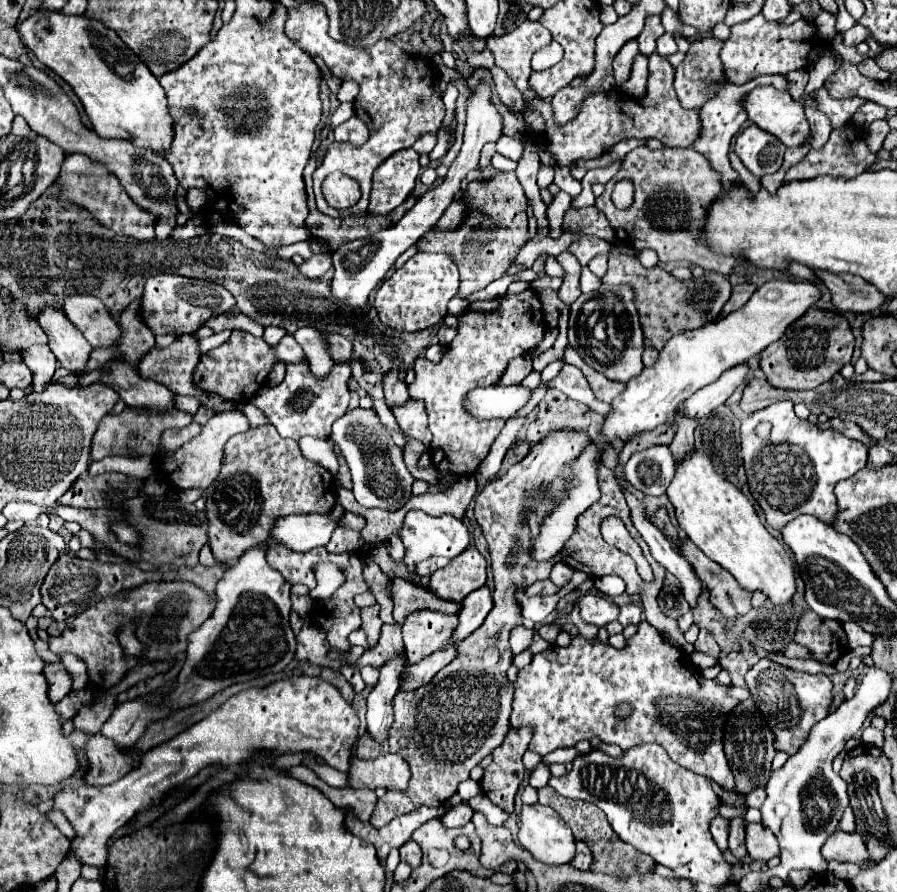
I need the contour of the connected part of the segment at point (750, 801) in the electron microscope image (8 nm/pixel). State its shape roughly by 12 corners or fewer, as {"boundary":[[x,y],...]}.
{"boundary":[[763,788],[746,795],[746,805],[760,809],[766,799]]}

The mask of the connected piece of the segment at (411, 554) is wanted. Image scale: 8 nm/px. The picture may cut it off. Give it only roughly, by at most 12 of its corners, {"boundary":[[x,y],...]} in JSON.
{"boundary":[[412,510],[400,538],[404,564],[428,556],[458,556],[470,542],[468,528],[450,514]]}

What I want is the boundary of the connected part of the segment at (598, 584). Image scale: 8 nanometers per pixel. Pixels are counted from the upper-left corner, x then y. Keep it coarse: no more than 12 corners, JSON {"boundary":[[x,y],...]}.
{"boundary":[[620,576],[594,578],[594,588],[604,596],[618,596],[626,590]]}

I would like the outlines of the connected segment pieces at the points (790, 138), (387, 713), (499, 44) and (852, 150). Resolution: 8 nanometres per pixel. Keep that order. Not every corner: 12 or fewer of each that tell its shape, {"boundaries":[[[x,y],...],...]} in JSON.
{"boundaries":[[[754,88],[748,120],[788,148],[810,146],[804,106],[788,92]],[[404,660],[380,668],[368,696],[368,734],[388,738],[394,724],[392,698],[400,688]],[[538,20],[490,36],[494,64],[520,92],[530,90],[530,60],[552,36]],[[852,122],[832,130],[784,182],[856,176],[878,154]]]}

